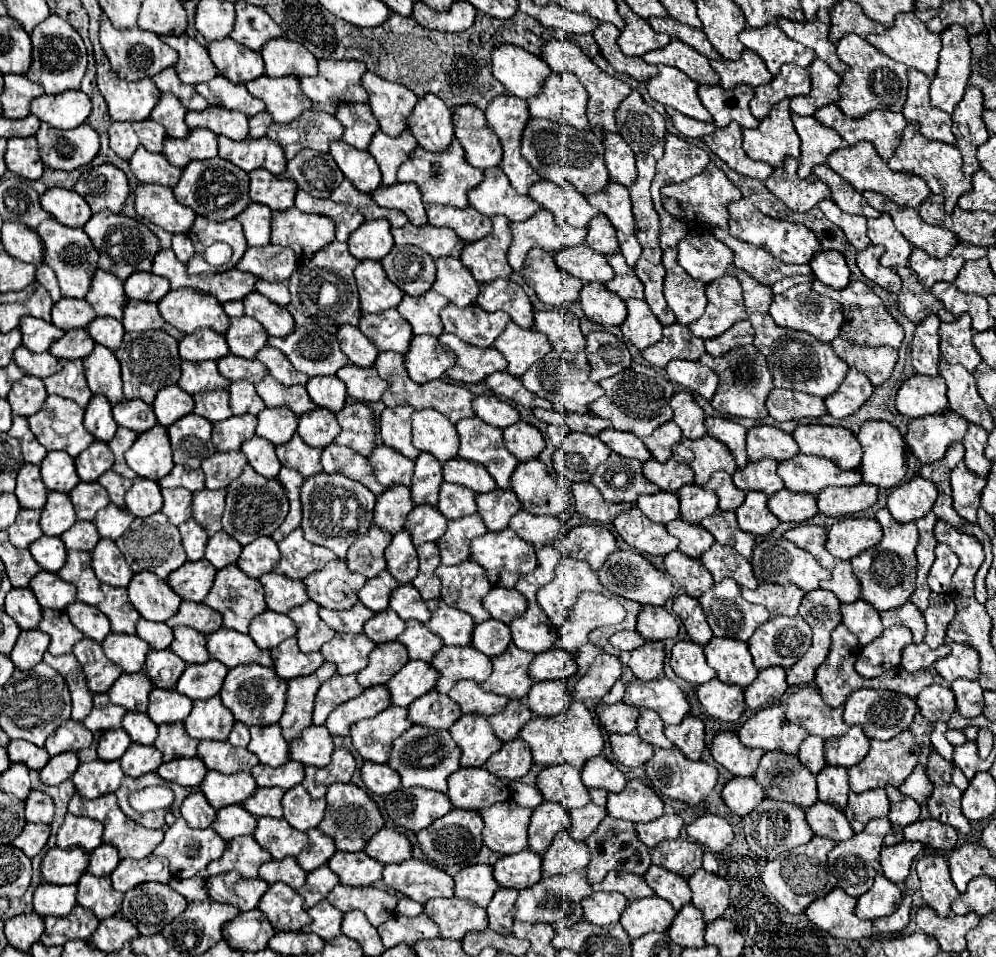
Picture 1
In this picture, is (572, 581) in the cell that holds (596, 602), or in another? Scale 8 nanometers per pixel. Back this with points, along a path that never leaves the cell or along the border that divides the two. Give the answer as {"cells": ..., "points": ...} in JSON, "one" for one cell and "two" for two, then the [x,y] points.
{"cells":"two","points":[[558,628],[564,625],[572,605],[576,603],[581,592],[587,590],[604,592]]}

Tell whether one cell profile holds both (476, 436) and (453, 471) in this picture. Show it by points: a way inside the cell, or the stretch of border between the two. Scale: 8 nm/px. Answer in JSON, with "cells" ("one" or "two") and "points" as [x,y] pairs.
{"cells":"two","points":[[458,456],[474,463],[480,463],[480,465],[486,467],[488,473],[494,478],[497,488]]}

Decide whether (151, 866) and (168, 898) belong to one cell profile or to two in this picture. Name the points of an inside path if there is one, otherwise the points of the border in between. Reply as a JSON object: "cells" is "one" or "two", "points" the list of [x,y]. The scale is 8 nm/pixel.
{"cells":"two","points":[[123,894],[142,883],[150,881],[169,884]]}

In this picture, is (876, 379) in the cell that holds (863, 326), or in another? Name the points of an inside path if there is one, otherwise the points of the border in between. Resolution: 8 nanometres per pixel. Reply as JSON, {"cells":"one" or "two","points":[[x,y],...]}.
{"cells":"two","points":[[839,336],[854,340],[856,343],[865,346],[879,347],[880,345],[889,345],[897,350]]}

